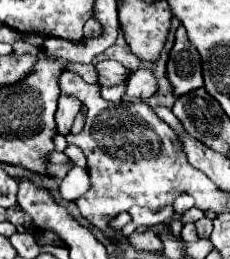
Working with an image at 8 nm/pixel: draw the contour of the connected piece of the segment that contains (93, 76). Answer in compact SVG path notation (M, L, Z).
M79 64L79 66L69 66L67 70L71 70L71 72L77 72L79 76L83 76L83 78L85 78L85 82L97 84L97 70L95 70L95 66L91 66L91 64Z

